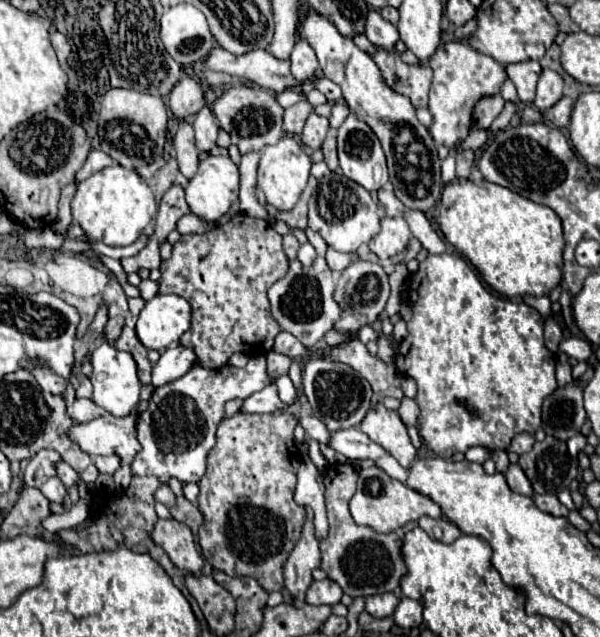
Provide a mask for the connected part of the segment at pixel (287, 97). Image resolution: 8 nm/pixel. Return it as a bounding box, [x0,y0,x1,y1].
[275,92,305,108]

